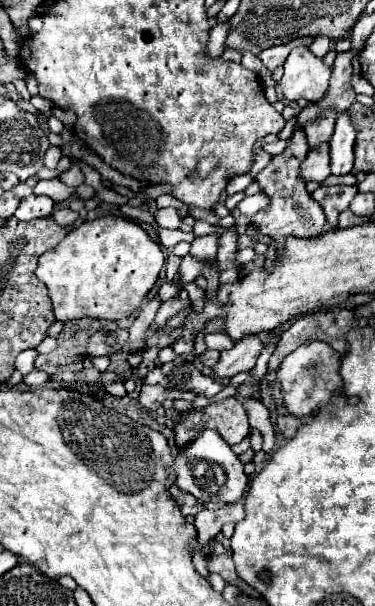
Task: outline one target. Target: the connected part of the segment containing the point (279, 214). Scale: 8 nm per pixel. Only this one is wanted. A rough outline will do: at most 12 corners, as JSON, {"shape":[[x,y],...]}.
{"shape":[[295,125],[285,151],[257,173],[269,205],[251,221],[283,251],[287,235],[325,231],[299,175],[309,145]]}

